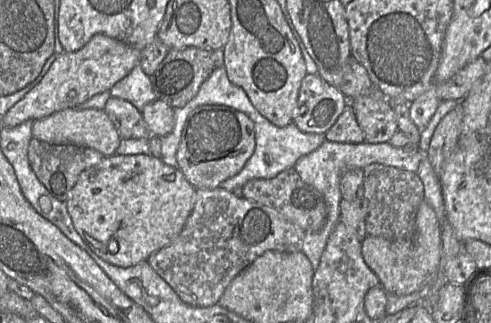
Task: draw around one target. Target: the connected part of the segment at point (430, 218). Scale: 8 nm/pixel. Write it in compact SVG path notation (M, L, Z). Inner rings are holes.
M423 200L416 215L416 233L412 240L392 241L367 235L361 242L362 256L376 274L386 293L408 295L426 286L435 276L440 262L440 223L432 207Z

